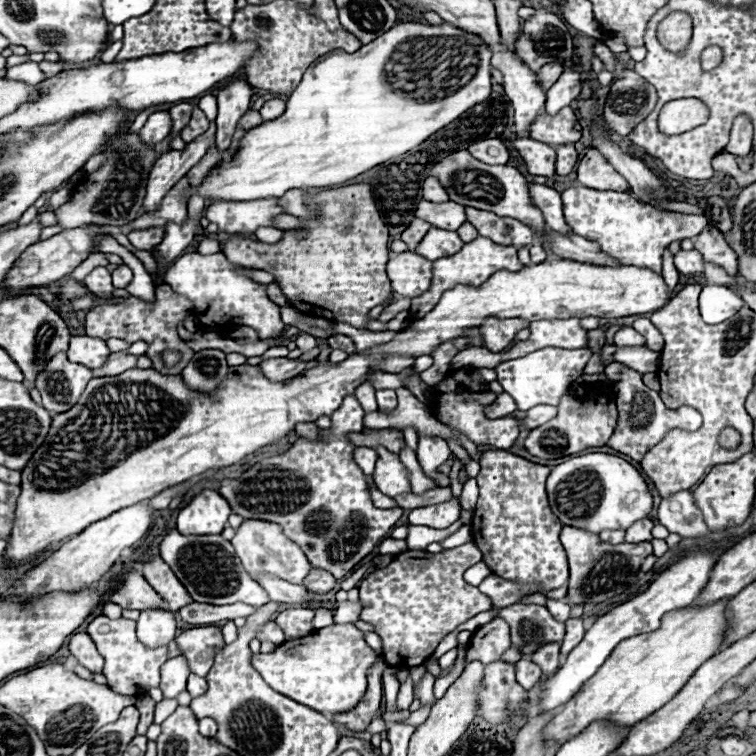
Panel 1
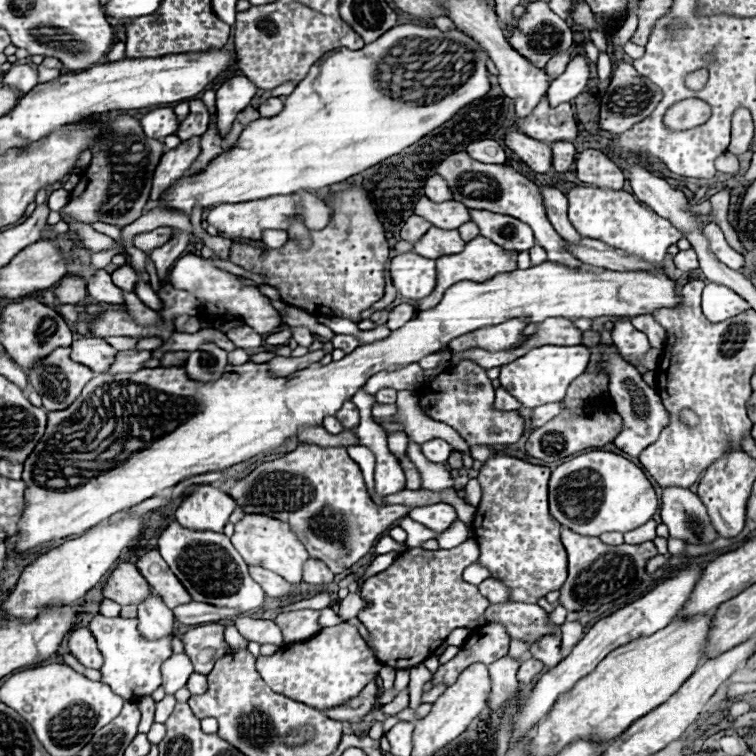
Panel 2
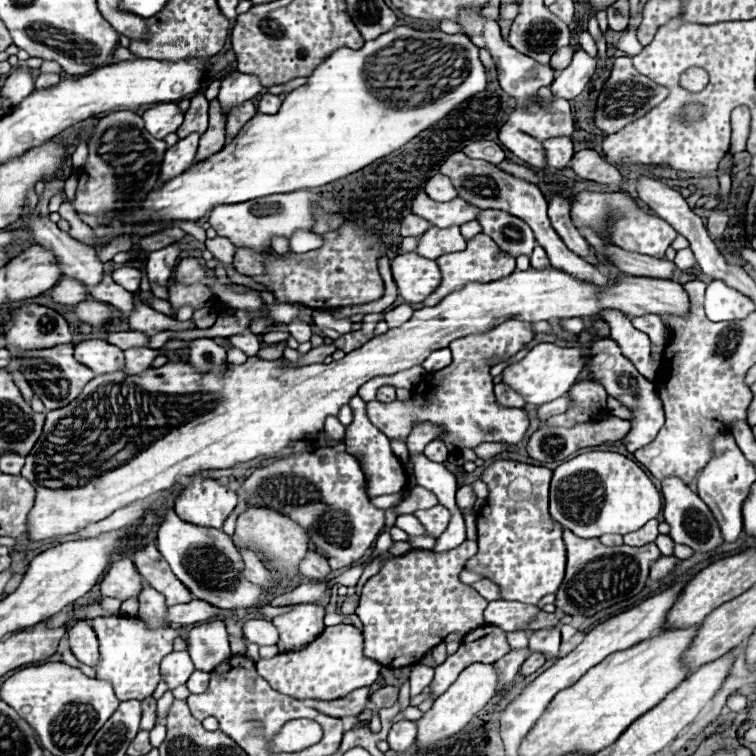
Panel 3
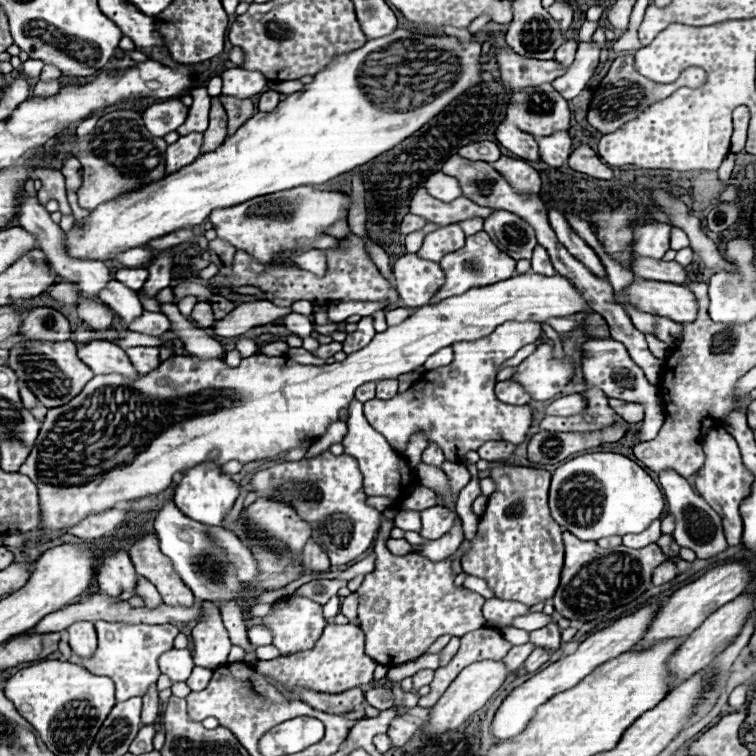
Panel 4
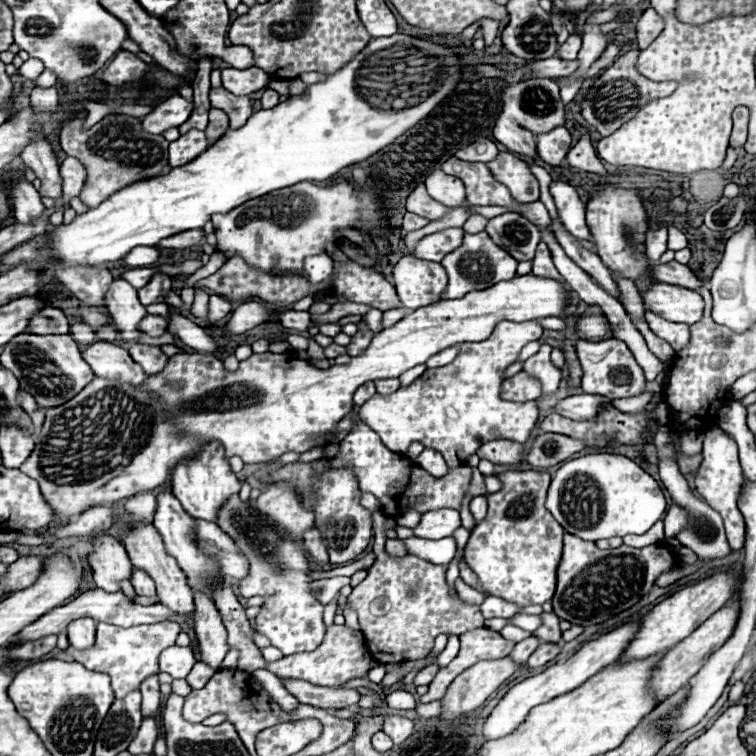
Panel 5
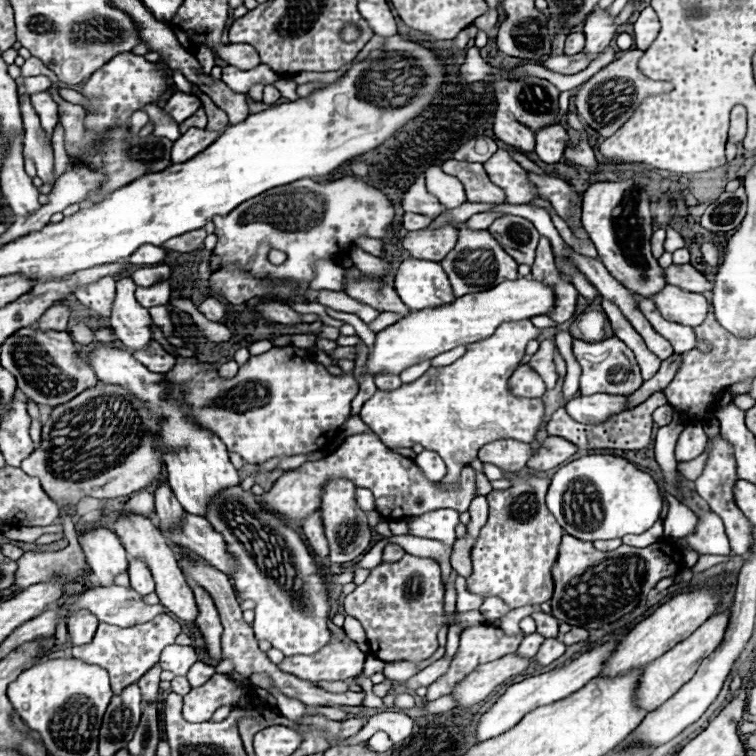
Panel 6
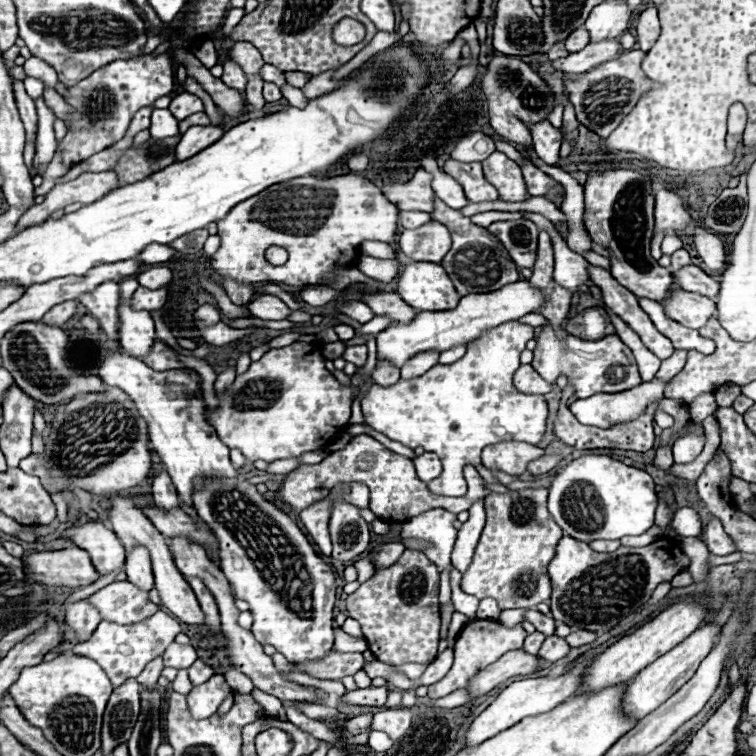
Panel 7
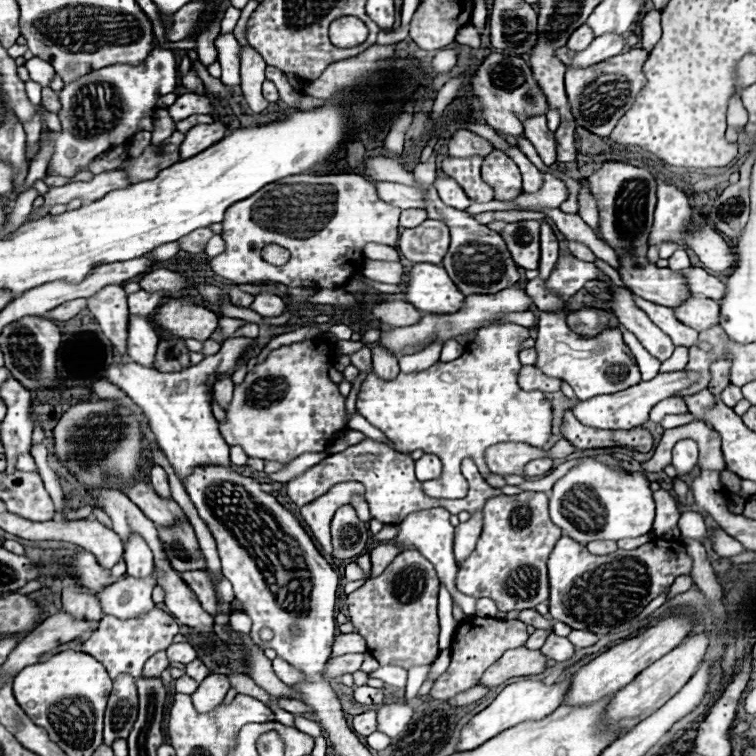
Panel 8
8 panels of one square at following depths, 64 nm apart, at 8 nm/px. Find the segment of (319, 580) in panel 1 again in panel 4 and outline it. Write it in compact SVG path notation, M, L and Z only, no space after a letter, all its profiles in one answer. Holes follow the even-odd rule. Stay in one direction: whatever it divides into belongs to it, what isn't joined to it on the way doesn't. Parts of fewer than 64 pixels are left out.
M310 538L304 546L304 552L302 552L302 566L308 570L308 572L326 572L330 568L330 560L328 560L328 554L320 548L320 544Z

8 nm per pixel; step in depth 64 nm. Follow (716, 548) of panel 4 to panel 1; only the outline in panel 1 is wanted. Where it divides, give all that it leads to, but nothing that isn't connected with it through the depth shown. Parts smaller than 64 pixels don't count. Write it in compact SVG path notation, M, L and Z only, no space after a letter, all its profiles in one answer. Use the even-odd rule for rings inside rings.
M680 490L664 498L658 506L658 520L672 534L680 534L682 538L704 538L710 534L690 490Z

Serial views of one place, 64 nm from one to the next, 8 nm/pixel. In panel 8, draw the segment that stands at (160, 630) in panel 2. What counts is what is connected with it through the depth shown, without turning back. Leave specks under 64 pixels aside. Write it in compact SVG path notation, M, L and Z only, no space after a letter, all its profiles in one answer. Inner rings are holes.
M130 534L124 542L124 560L128 566L128 574L136 578L146 578L154 570L154 556L142 536Z

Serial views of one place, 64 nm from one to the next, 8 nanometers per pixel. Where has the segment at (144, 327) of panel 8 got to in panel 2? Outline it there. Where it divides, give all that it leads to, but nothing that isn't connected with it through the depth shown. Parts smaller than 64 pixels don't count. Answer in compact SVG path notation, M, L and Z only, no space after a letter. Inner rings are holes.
M98 270L94 280L88 282L88 294L96 302L108 302L108 304L120 304L124 306L124 290L112 284L110 274L106 270Z

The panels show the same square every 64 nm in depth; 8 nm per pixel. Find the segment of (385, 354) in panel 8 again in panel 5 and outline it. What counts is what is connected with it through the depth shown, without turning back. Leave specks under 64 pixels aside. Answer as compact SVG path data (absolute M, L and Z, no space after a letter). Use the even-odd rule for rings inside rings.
M382 378L382 380L376 380L376 390L380 394L392 394L398 388L400 388L400 380L398 378Z

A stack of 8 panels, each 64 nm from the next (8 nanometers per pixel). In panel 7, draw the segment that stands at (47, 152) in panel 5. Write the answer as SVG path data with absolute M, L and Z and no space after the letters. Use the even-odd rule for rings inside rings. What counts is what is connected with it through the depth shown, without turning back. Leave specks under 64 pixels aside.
M12 78L12 90L14 90L14 100L16 100L16 106L18 106L20 118L22 118L24 126L26 126L26 136L32 138L36 134L36 122L38 122L34 100L26 94L22 80Z

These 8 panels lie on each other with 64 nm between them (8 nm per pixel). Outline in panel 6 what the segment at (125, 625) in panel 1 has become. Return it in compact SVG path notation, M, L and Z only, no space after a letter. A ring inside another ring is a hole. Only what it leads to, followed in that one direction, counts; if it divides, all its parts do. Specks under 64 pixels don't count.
M158 614L152 622L130 626L130 628L120 628L120 626L100 622L92 642L74 646L72 654L74 654L74 658L82 658L84 662L90 662L90 664L96 664L96 666L102 666L104 670L108 670L112 690L114 690L114 694L118 694L126 686L138 682L138 678L142 674L146 674L160 660L164 646L174 644L178 634L180 634L180 624L166 614Z

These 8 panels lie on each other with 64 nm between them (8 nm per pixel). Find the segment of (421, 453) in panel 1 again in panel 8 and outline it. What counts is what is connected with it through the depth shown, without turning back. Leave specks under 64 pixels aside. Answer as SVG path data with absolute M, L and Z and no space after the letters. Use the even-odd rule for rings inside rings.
M424 454L420 460L416 460L416 476L420 482L440 478L442 474L442 462L436 454Z

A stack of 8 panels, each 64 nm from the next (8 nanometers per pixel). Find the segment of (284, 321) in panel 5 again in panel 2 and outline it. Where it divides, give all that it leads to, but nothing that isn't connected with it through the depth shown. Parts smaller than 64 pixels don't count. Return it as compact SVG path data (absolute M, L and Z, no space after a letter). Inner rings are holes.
M304 326L292 328L292 338L294 338L300 346L310 346L310 344L312 344L312 334L310 334L310 330L304 328Z

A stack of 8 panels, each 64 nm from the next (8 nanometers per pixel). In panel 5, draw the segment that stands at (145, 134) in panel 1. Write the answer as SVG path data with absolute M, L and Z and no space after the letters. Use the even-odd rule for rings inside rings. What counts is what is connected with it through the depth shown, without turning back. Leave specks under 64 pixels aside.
M180 94L170 96L166 102L158 104L154 108L154 112L150 112L144 120L142 120L142 128L150 134L162 134L164 130L172 128L172 126L180 126L184 124L190 114L194 110L194 102L182 98Z

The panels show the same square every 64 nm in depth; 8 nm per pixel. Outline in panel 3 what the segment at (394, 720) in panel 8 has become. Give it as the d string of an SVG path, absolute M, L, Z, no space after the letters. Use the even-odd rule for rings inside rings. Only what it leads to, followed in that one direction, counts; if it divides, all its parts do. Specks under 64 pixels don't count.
M400 720L396 724L392 724L390 732L388 732L388 742L390 748L396 752L404 752L410 748L410 744L416 738L416 722L410 720Z

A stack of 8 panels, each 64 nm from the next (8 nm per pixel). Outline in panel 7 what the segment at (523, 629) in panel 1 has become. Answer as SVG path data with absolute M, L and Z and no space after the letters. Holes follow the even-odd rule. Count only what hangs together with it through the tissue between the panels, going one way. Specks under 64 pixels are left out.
M484 598L480 600L480 606L478 606L478 618L490 618L490 620L498 620L500 616L500 608L498 608L498 602L494 602L494 598Z

